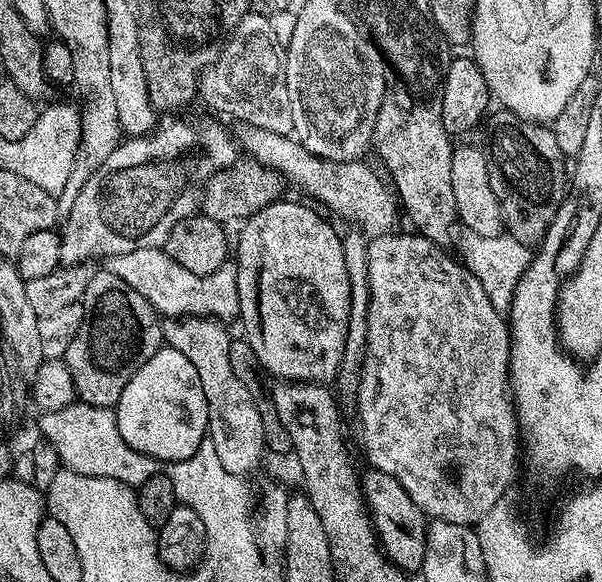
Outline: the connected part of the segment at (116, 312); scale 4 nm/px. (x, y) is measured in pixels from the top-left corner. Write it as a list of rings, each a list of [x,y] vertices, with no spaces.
[[[107,271],[93,272],[82,304],[84,318],[80,330],[62,359],[74,379],[77,398],[94,407],[111,409],[122,391],[126,391],[126,383],[130,383],[134,371],[164,345],[162,317],[134,287]]]

